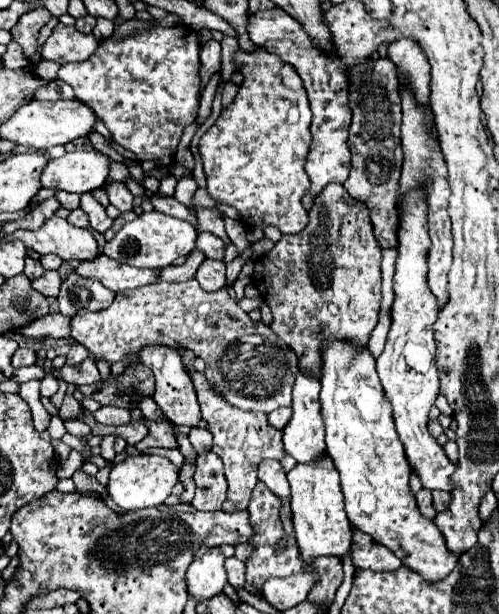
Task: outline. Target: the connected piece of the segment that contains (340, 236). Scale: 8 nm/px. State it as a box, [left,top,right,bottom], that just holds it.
[252,183,382,379]

